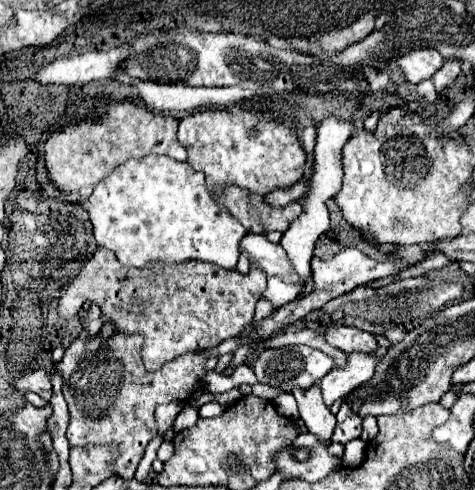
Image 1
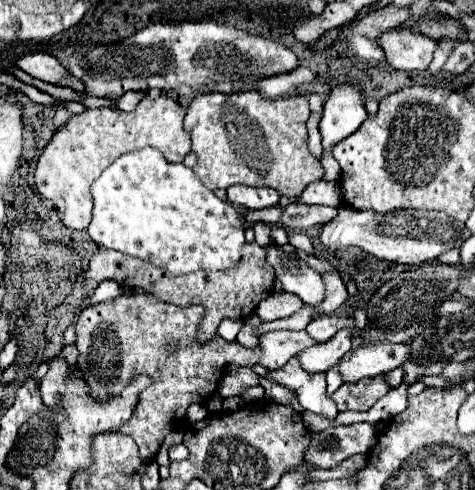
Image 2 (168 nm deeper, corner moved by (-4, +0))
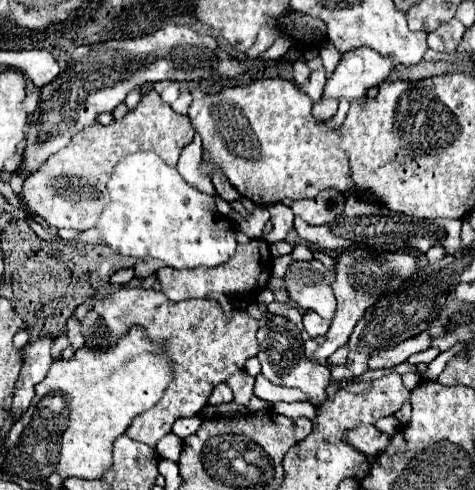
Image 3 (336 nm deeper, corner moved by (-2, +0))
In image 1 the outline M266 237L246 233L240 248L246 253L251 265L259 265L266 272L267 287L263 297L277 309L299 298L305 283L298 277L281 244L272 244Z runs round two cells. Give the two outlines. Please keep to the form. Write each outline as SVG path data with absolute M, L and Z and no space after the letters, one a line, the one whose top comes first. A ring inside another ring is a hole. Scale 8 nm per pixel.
M246 233L240 244L241 251L246 253L251 265L264 269L267 277L279 277L283 282L299 286L304 281L298 277L284 248L279 243L272 244L266 237Z
M267 277L267 287L263 292L263 297L275 306L276 309L281 308L299 298L304 286L304 282L297 286L283 282L279 277Z

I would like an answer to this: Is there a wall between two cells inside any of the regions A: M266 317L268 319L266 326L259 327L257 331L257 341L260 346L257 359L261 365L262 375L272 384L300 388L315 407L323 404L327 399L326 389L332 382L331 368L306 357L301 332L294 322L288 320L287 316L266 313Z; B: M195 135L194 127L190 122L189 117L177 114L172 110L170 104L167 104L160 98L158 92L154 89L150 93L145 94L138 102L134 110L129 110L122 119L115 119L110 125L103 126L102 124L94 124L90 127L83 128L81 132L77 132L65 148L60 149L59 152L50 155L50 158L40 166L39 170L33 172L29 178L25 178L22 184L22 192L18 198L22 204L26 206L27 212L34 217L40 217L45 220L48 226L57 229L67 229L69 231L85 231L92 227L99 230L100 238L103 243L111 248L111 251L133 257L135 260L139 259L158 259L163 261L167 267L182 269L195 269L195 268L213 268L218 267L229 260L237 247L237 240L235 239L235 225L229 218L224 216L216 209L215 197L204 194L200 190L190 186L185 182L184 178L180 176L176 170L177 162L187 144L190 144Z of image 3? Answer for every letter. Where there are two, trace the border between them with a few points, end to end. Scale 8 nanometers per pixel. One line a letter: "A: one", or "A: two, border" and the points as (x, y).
A: one
B: two, border (174, 167), (149, 150), (125, 155), (107, 179), (109, 199), (95, 226)

